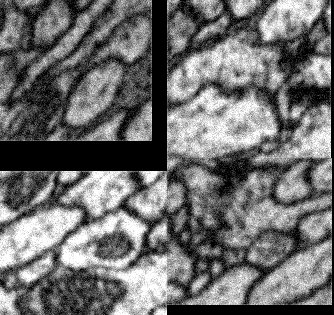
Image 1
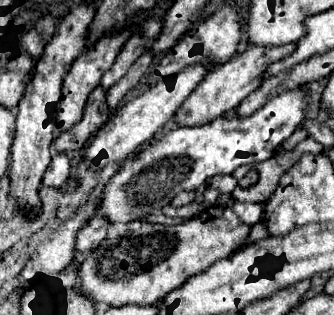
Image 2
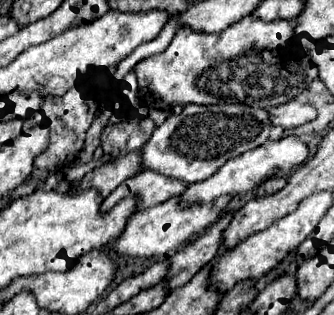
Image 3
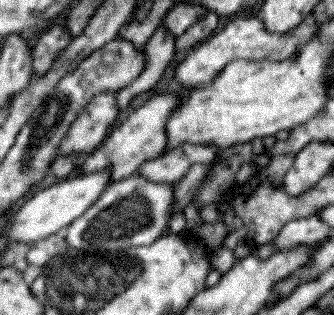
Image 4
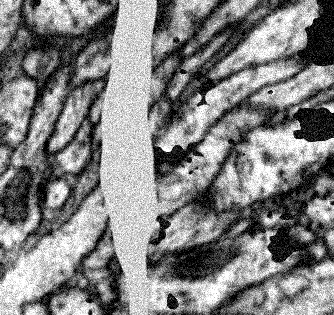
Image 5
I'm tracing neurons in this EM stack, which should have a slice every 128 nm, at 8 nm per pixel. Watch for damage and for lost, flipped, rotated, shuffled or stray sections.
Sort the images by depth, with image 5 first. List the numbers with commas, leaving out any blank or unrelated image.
5, 2, 3, 4, 1

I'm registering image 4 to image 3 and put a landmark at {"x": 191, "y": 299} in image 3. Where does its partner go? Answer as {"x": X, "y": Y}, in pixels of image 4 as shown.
{"x": 124, "y": 47}

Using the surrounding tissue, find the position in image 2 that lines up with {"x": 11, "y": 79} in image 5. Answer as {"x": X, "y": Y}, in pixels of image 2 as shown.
{"x": 0, "y": 66}

